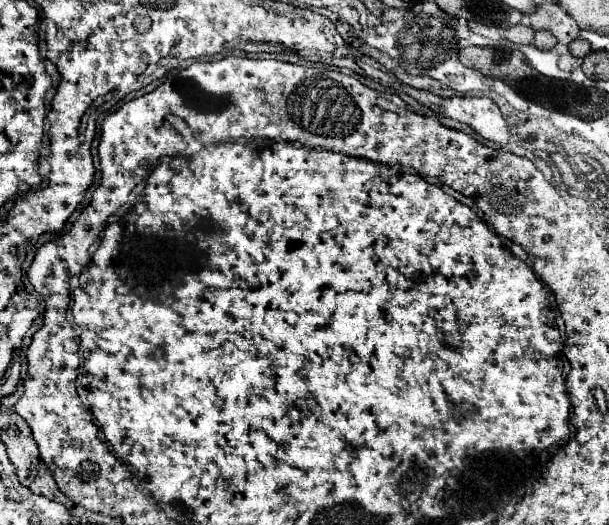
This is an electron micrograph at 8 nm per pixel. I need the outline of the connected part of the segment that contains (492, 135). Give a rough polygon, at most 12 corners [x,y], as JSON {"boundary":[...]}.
{"boundary":[[464,98],[462,112],[482,138],[510,142],[510,124],[490,98]]}

